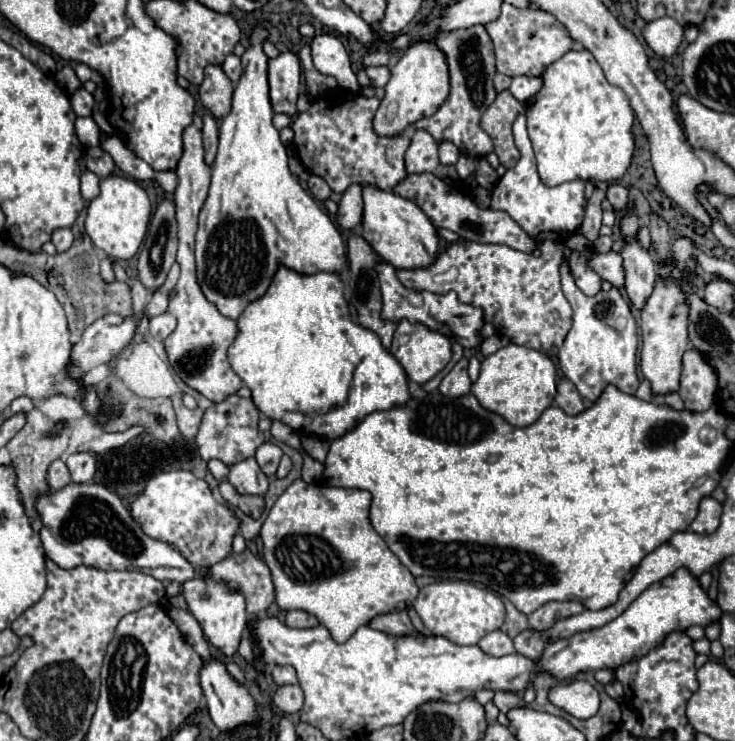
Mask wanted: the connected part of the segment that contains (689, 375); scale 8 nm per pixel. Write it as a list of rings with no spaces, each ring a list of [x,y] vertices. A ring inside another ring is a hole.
[[[691,348],[683,354],[683,370],[679,382],[679,396],[687,410],[703,412],[715,402],[717,378],[715,370],[703,362],[703,354]]]

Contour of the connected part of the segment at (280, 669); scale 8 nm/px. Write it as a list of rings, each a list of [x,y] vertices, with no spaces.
[[[285,664],[285,666],[273,666],[269,668],[273,680],[277,686],[283,686],[283,684],[297,684],[297,672],[293,666]]]

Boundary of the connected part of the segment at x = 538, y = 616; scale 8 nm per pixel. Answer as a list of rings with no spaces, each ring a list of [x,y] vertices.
[[[549,602],[529,614],[529,626],[535,630],[549,630],[557,620],[581,614],[583,610],[581,602]]]

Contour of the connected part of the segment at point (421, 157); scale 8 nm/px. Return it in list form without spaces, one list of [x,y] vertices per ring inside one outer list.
[[[415,130],[411,144],[405,152],[405,168],[409,174],[435,172],[441,164],[437,158],[437,142],[425,130]]]

